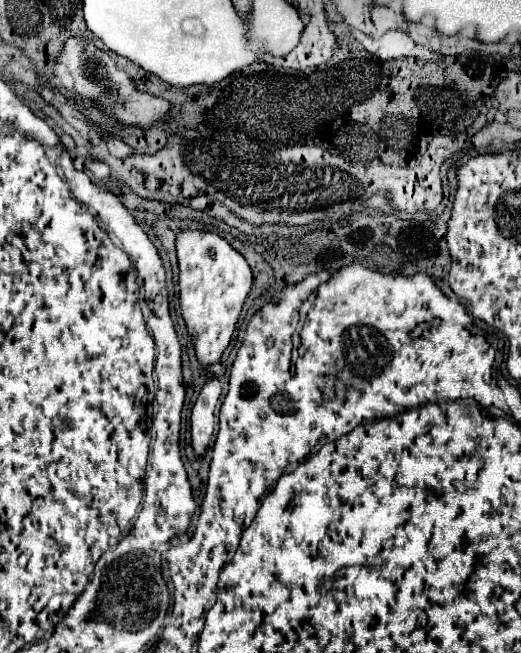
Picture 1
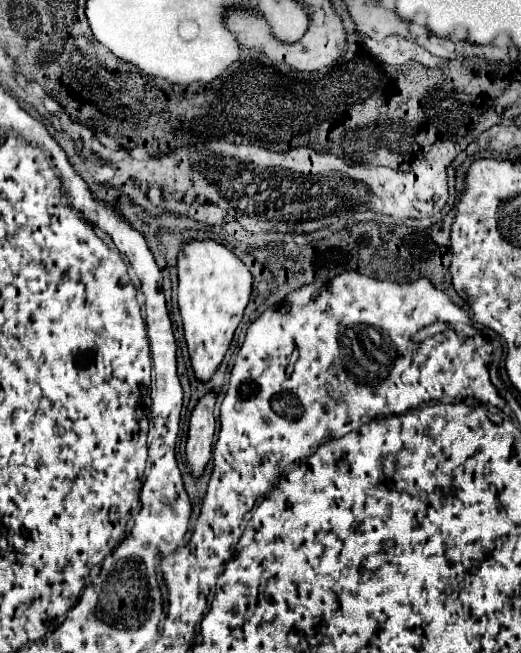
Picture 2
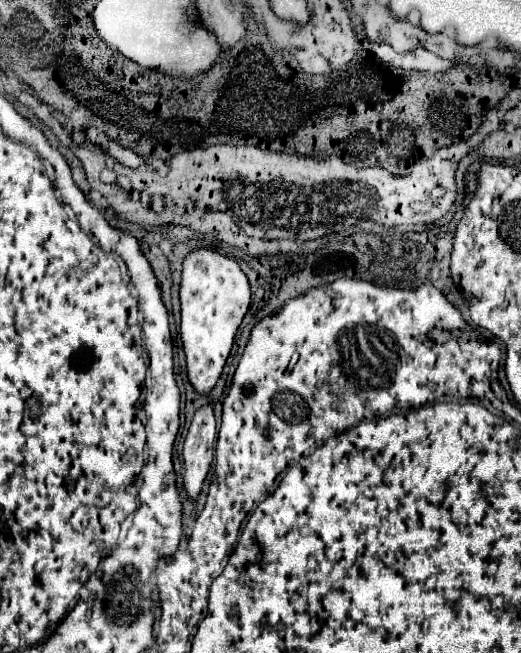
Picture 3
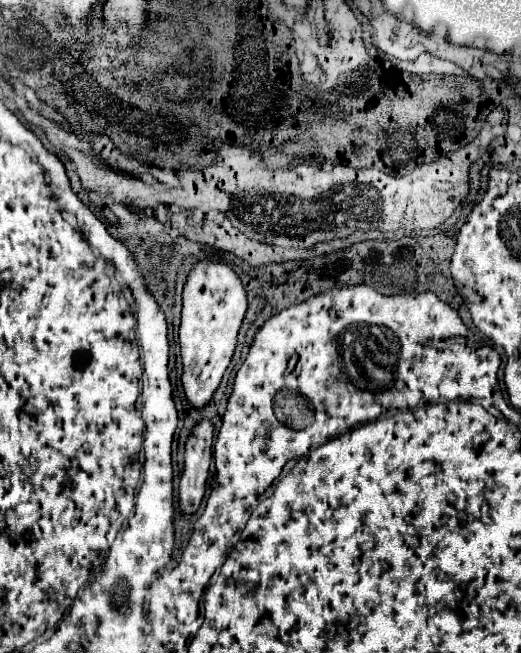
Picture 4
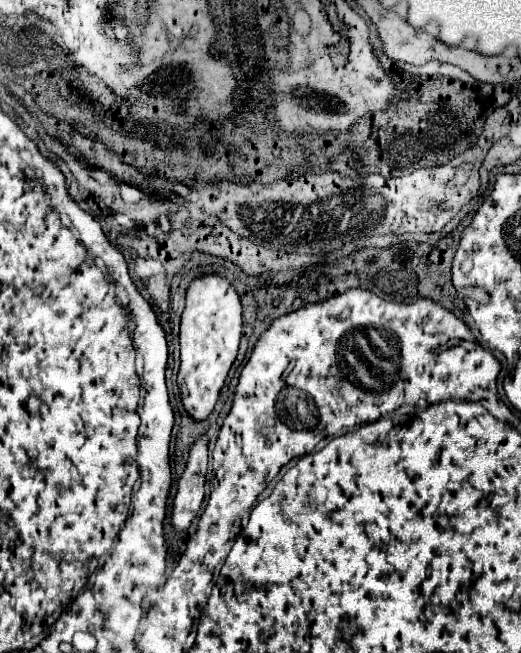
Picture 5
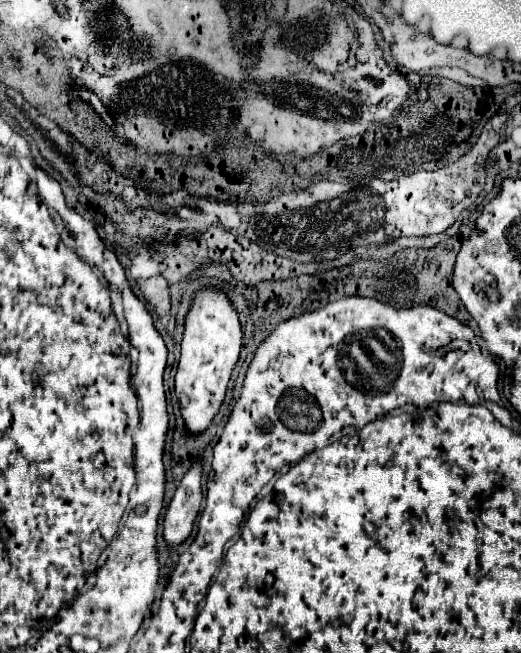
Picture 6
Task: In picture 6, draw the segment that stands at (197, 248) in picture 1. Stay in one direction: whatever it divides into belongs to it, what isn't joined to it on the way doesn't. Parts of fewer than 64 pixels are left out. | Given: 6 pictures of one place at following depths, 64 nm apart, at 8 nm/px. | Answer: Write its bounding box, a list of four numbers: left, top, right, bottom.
[176,288,242,438]

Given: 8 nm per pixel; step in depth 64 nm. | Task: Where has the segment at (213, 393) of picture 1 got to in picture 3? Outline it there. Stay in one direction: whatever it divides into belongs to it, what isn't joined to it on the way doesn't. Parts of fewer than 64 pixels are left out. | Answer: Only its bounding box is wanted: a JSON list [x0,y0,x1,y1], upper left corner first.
[184,406,217,502]

